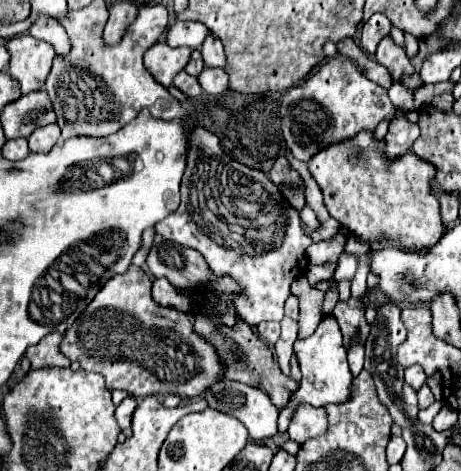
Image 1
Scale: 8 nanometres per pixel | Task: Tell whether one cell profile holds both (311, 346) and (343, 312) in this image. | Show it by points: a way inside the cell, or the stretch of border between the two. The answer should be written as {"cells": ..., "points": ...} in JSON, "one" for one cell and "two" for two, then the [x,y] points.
{"cells":"two","points":[[328,316],[338,322],[340,331],[342,332],[343,344],[347,350]]}

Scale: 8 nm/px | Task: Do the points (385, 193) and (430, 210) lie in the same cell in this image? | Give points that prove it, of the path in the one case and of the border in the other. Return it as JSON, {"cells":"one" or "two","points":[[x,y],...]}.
{"cells":"one","points":[[408,198]]}

